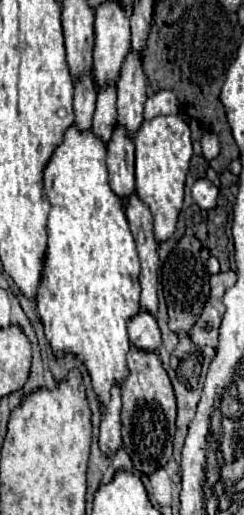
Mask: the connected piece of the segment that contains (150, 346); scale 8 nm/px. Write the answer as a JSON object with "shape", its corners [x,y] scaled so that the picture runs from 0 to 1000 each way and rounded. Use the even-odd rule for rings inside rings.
{"shape":[[[566,606],[557,617],[525,625],[525,652],[541,672],[590,683],[648,687],[656,683],[656,637],[639,629],[639,617],[598,606]]]}

